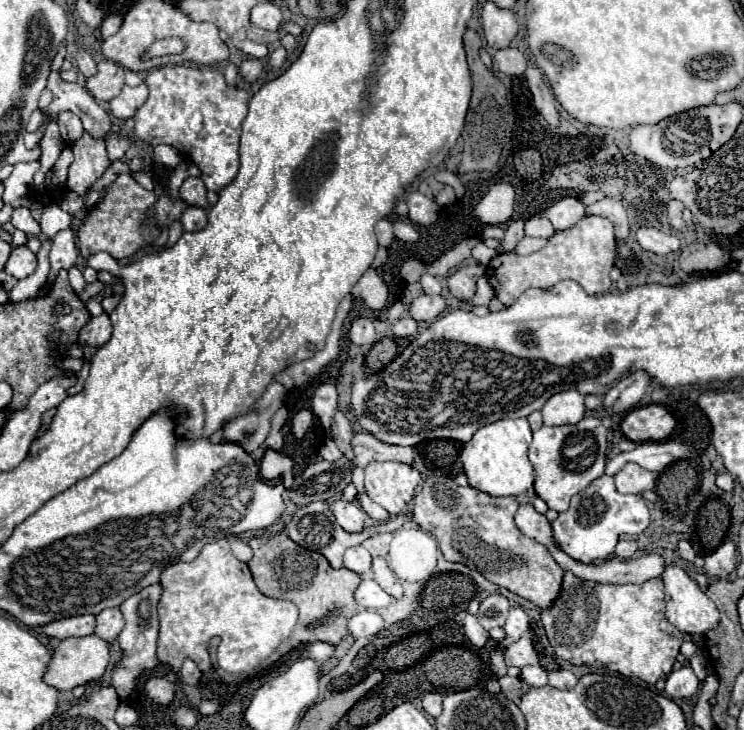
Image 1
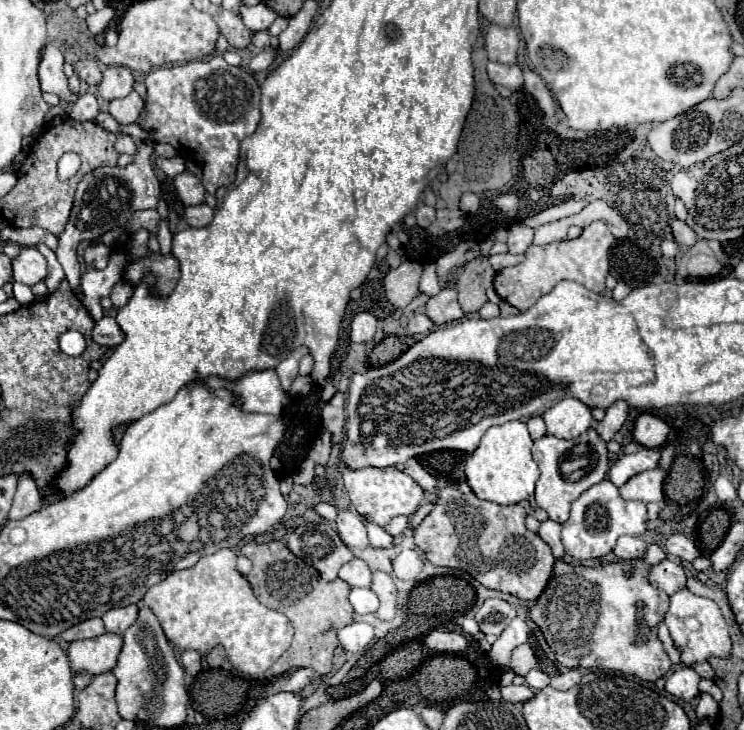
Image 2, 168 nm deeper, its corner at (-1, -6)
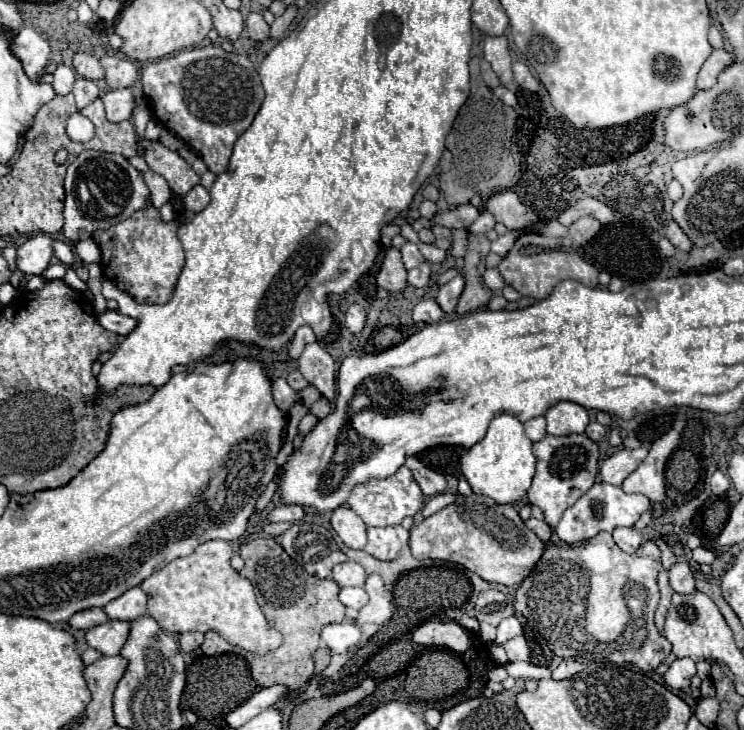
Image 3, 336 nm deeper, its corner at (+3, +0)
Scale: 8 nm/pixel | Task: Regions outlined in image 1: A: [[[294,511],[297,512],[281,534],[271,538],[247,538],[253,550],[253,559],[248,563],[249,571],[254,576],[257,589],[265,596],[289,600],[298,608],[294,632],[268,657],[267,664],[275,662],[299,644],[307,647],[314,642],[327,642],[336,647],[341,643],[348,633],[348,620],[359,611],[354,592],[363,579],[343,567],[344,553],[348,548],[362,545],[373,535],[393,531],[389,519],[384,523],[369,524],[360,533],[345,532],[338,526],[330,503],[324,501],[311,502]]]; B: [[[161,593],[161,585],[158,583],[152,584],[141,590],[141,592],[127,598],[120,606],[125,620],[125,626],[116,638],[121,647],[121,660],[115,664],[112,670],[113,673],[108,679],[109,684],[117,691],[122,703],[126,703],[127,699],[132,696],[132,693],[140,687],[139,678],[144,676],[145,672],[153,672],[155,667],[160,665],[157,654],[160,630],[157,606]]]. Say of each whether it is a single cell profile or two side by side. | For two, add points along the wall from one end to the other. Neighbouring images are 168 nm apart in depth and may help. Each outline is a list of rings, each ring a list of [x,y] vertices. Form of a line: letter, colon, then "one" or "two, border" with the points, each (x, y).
A: two, border (284, 530), (287, 535), (301, 546), (317, 551), (334, 568), (342, 567)
B: one

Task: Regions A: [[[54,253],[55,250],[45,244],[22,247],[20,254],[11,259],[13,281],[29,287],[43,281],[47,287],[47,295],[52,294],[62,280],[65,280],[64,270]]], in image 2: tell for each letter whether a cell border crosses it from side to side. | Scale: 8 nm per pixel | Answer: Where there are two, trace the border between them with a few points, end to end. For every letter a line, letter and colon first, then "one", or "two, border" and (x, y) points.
A: two, border (37, 247), (36, 249), (43, 256), (46, 263), (46, 275), (43, 281)

